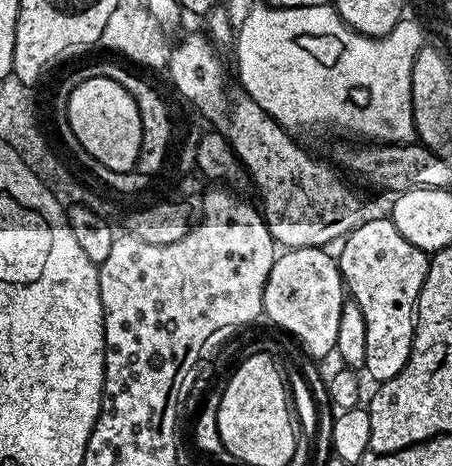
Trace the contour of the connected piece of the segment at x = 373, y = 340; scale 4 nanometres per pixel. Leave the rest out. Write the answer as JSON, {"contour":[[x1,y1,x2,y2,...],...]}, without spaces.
{"contour":[[386,216,359,221,341,246,342,251,336,254,338,271,342,273,349,297,360,304,360,312,364,312,364,324,368,324,365,373,381,384,400,373,410,358,418,293,426,279,428,254,408,244]]}

